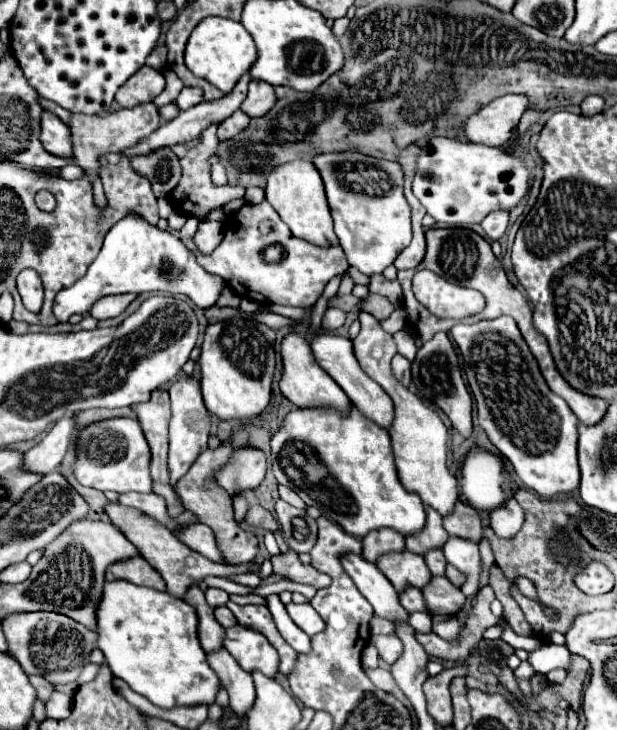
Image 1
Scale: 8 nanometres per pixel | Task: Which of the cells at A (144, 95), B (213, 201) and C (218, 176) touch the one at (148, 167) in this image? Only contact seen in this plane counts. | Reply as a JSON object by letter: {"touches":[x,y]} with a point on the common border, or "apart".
{"A":"apart","B":{"touches":[179,180]},"C":"apart"}

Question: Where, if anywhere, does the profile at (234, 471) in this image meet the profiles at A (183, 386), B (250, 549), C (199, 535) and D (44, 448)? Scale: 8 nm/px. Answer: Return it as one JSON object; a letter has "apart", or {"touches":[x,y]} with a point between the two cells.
{"A":"apart","B":{"touches":[218,469]},"C":"apart","D":"apart"}

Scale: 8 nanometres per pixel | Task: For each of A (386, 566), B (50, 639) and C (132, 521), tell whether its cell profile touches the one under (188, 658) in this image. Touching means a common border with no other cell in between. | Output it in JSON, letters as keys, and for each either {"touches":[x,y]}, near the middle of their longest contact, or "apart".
{"A":"apart","B":{"touches":[97,638]},"C":{"touches":[173,594]}}

